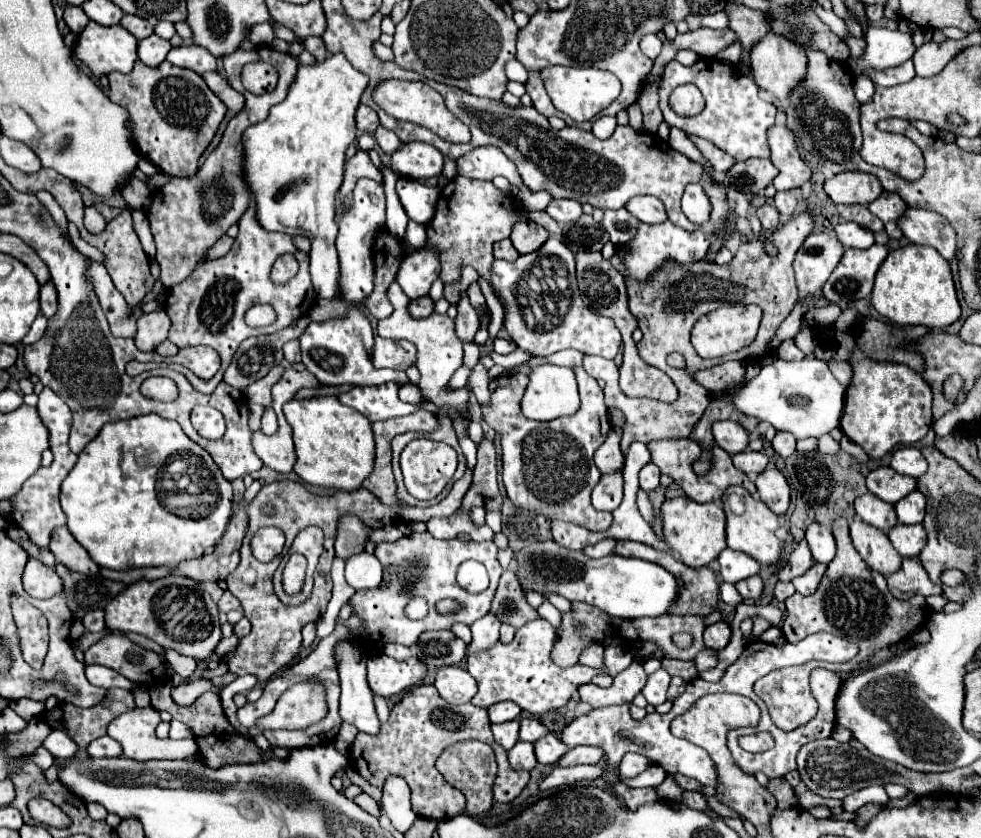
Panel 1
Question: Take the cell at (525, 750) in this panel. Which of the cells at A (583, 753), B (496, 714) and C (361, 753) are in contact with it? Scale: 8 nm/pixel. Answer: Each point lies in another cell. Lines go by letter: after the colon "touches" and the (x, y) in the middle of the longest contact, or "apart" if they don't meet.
A: apart
B: apart
C: touches (512, 767)

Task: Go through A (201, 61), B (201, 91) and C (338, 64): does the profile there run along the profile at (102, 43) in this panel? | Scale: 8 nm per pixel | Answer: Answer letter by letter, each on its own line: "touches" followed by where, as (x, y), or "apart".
A: apart
B: touches (123, 72)
C: apart

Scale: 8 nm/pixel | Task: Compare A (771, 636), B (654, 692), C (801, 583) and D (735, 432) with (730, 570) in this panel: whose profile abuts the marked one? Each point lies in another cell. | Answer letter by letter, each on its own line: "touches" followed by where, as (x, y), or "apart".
A: apart
B: apart
C: apart
D: apart

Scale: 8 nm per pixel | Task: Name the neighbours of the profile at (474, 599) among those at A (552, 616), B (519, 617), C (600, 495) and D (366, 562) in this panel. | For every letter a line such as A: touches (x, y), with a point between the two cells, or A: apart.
A: apart
B: touches (494, 591)
C: apart
D: touches (378, 559)

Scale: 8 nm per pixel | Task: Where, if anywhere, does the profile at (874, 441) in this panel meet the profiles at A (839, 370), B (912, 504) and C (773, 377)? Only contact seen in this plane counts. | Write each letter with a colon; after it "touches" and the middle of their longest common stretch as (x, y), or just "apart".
A: touches (852, 373)
B: apart
C: touches (843, 407)

